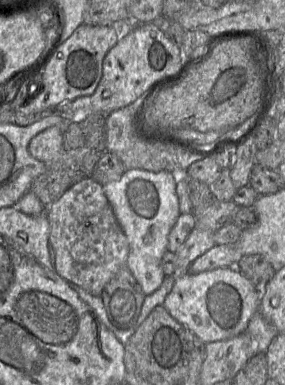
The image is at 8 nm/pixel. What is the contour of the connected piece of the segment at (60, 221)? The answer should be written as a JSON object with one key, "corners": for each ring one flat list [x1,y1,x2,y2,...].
{"corners":[[91,177,77,182,47,208,47,215,50,223,49,241,55,254,54,269,70,284,100,297,105,285,122,267,126,267,129,254,127,237,103,192,103,186]]}

